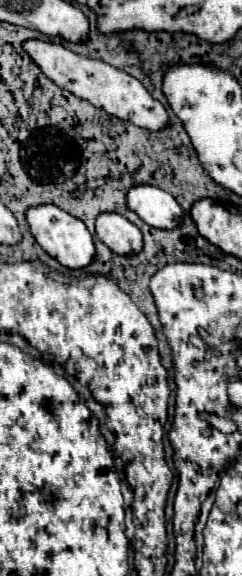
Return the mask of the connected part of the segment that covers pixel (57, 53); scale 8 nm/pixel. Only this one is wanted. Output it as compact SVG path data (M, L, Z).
M29 39L23 43L23 49L39 65L39 69L51 81L55 81L61 89L71 91L73 95L89 101L91 105L107 111L109 115L119 117L123 121L129 121L137 127L149 129L149 131L161 131L161 129L169 127L169 115L167 115L167 109L163 107L163 103L153 99L151 93L143 87L143 83L137 81L135 77L131 77L129 73L125 73L125 71L121 71L109 63L81 57L81 55L77 55L77 53L65 49L63 45L57 45L57 43Z

